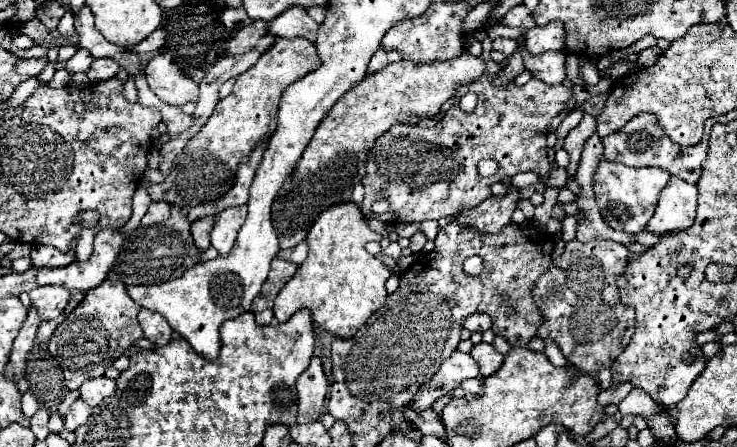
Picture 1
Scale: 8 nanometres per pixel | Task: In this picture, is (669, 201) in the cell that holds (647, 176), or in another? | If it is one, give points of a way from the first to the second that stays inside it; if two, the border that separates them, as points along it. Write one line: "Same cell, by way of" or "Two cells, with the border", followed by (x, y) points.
Two cells, with the border (646, 230), (648, 221), (650, 221), (652, 215), (654, 214), (655, 206), (657, 205), (660, 191), (668, 184), (668, 181), (670, 180), (671, 176)

